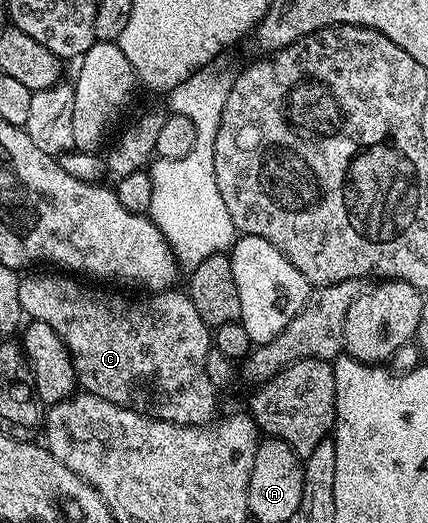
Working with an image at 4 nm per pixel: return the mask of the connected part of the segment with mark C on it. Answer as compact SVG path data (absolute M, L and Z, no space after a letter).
M60 275L64 277L27 277L21 280L18 289L18 299L22 302L25 314L32 321L41 321L46 323L46 327L50 327L50 331L54 331L64 340L64 346L68 352L72 354L72 361L76 364L76 372L78 381L87 392L92 393L96 397L106 399L115 405L121 405L123 409L132 409L136 413L145 413L147 417L155 417L158 421L173 421L175 425L202 425L213 420L212 412L216 409L216 393L217 386L210 383L210 378L206 373L206 357L209 349L213 348L214 337L210 332L208 325L202 323L202 315L198 315L194 303L188 297L187 292L171 287L165 287L159 291L145 292L145 297L123 297L120 293L107 293L104 289L95 289L92 285L83 285L83 280L77 279L72 275Z

